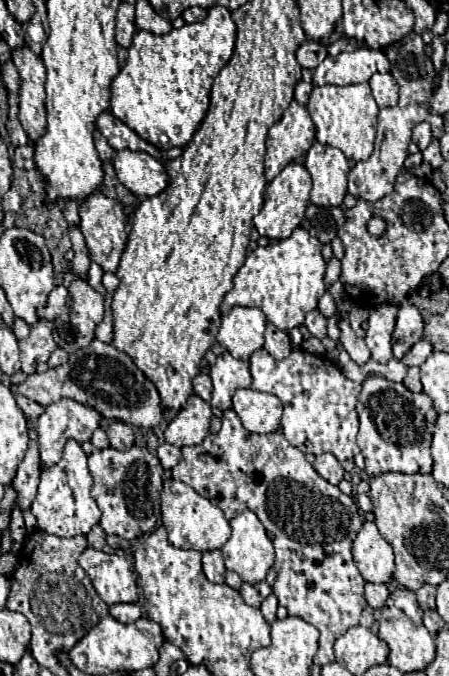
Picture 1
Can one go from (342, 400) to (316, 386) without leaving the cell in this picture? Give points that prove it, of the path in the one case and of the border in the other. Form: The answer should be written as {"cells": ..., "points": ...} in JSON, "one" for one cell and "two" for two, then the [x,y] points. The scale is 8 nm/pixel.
{"cells":"one","points":[[342,393],[330,386]]}

